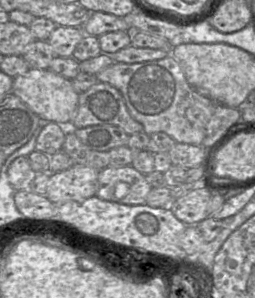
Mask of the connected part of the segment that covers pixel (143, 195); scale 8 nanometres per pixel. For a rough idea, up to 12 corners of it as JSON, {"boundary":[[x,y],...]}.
{"boundary":[[131,165],[99,171],[96,196],[144,205],[151,189]]}

